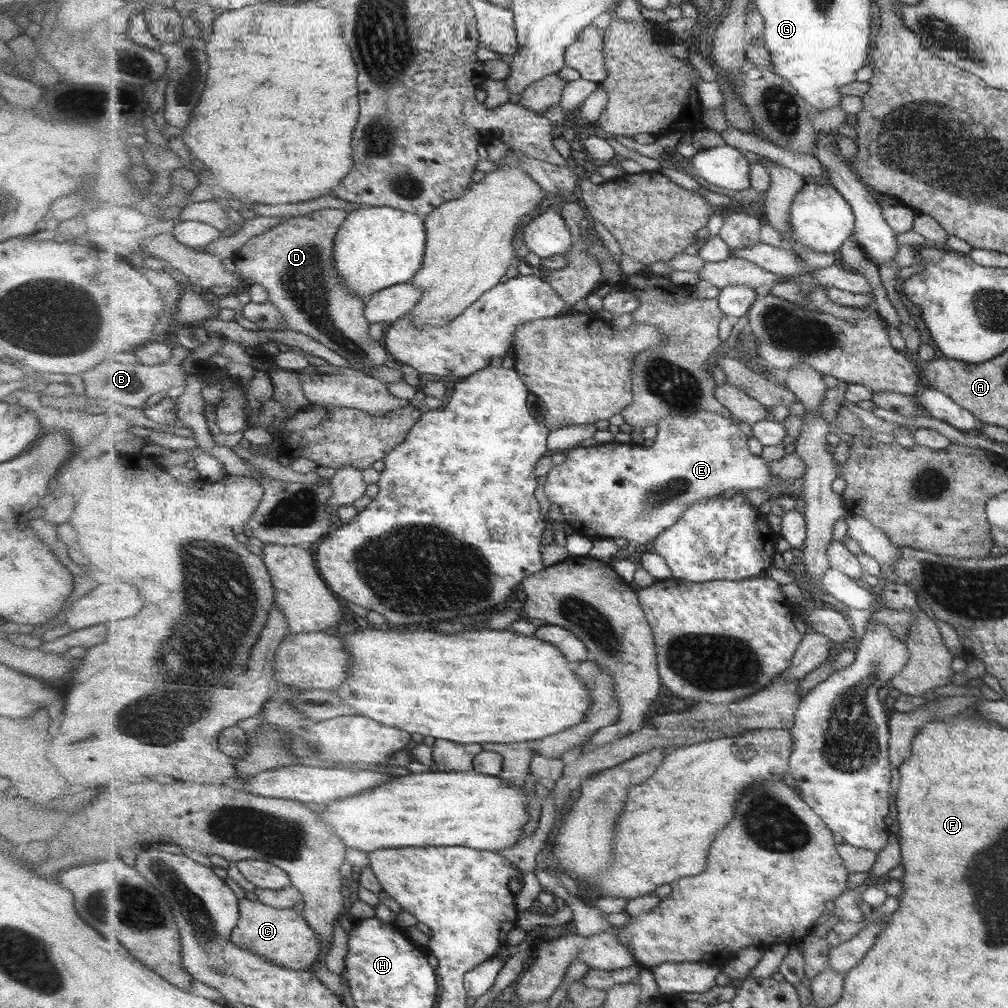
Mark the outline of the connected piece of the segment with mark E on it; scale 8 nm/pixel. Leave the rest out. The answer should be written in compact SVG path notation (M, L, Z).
M697 412L695 416L672 416L671 418L663 419L657 426L658 435L651 446L648 446L647 442L643 444L633 444L632 442L615 443L613 441L597 444L595 447L591 448L581 446L570 450L563 463L551 467L546 475L546 482L543 484L545 494L552 505L558 506L561 509L565 522L569 524L575 534L588 537L591 540L617 538L617 536L621 536L621 538L627 540L630 549L640 550L643 546L647 546L648 543L653 543L653 540L657 539L663 531L677 524L681 515L687 508L698 500L721 494L721 492L725 492L725 490L729 490L729 488L733 488L737 492L757 490L757 488L763 490L770 488L772 484L778 482L770 469L770 462L762 456L751 454L749 445L750 437L742 431L738 425L738 421L733 418L729 419L725 416L715 414L714 412Z

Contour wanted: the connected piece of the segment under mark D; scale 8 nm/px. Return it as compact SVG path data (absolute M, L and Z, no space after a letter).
M323 208L300 217L290 217L265 233L252 237L231 257L235 261L237 274L243 280L265 287L269 292L269 300L275 306L275 311L281 313L288 321L289 329L312 336L348 360L353 369L368 374L366 368L383 366L392 357L383 342L369 336L370 320L365 314L366 302L354 292L350 292L349 288L342 286L342 280L338 278L338 272L334 269L335 238L349 215L347 210Z

